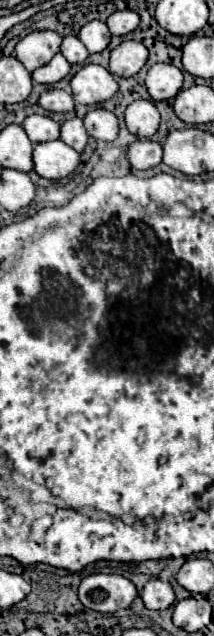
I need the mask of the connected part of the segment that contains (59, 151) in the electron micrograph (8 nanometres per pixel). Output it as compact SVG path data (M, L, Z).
M62 140L42 142L34 146L34 170L46 180L66 178L80 164L80 154Z

